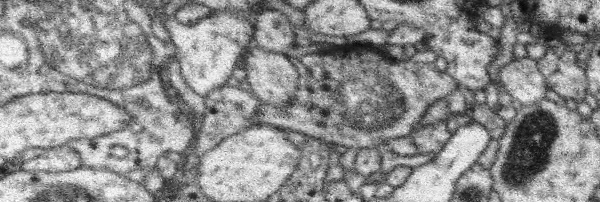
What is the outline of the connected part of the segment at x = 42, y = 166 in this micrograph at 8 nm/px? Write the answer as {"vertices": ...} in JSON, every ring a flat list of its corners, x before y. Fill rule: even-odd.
{"vertices":[[69,145,48,149,45,156,21,162,25,162,22,169,28,172,67,172,84,166,82,154]]}

